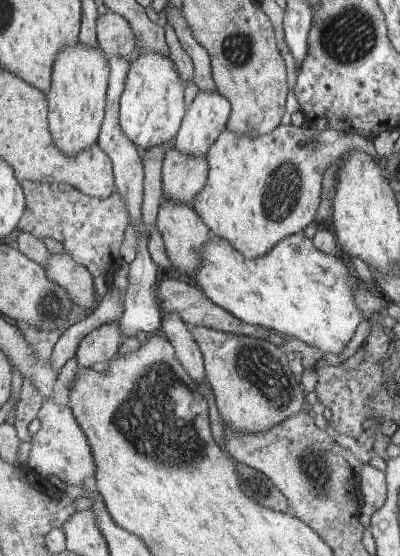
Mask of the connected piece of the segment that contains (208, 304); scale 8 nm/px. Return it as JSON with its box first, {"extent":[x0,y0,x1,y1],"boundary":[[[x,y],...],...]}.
{"extent":[158,278,269,339],"boundary":[[[175,278],[160,279],[158,286],[158,300],[161,302],[160,307],[163,313],[179,313],[181,318],[192,327],[209,327],[216,331],[223,331],[234,335],[245,335],[250,337],[257,337],[261,339],[267,338],[269,330],[259,325],[250,325],[246,322],[240,321],[237,317],[234,317],[228,310],[221,308],[218,304],[215,304],[200,287],[191,286],[183,280],[177,280]]]}

